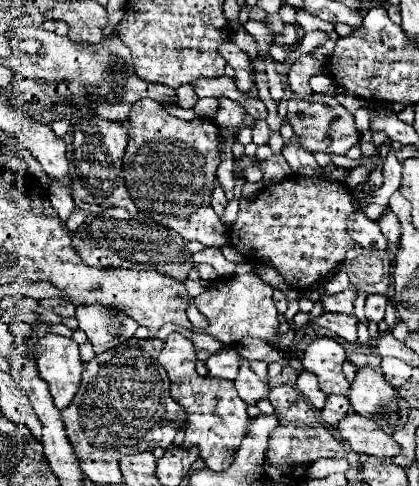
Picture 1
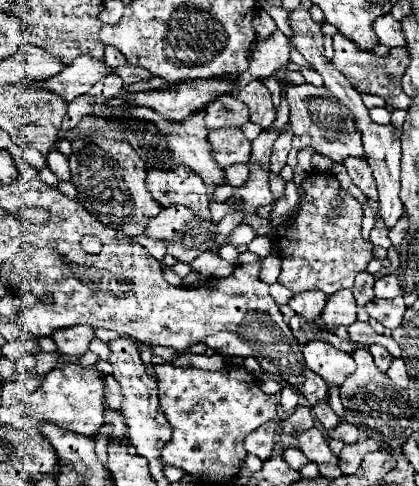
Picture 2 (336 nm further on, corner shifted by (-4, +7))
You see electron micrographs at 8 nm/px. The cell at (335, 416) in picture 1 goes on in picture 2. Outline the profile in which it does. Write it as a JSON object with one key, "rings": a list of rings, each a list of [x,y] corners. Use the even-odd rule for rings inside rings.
{"rings":[[[341,422],[335,430],[329,430],[327,432],[329,438],[337,438],[337,440],[343,440],[345,444],[355,444],[357,442],[357,436],[359,436],[359,430],[347,422]]]}

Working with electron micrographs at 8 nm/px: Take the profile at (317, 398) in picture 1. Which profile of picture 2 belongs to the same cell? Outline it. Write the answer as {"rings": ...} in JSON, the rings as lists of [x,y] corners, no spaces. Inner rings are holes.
{"rings":[[[319,402],[317,406],[313,406],[313,416],[321,422],[321,426],[323,426],[325,430],[331,430],[331,428],[335,428],[335,426],[339,424],[337,414],[335,414],[335,412],[331,410],[331,406],[325,404],[325,402]]]}

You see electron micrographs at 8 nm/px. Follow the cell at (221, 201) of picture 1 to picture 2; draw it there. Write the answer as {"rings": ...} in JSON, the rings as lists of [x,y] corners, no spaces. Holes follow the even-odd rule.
{"rings":[[[219,128],[209,132],[213,158],[219,166],[245,164],[251,156],[251,142],[239,128]]]}

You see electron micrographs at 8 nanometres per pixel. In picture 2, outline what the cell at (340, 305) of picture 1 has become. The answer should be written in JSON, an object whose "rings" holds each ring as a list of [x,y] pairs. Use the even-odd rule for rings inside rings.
{"rings":[[[311,290],[311,292],[303,292],[303,294],[295,294],[291,300],[289,300],[289,306],[301,314],[303,318],[307,320],[315,320],[321,316],[321,310],[327,302],[327,296],[319,290]]]}

